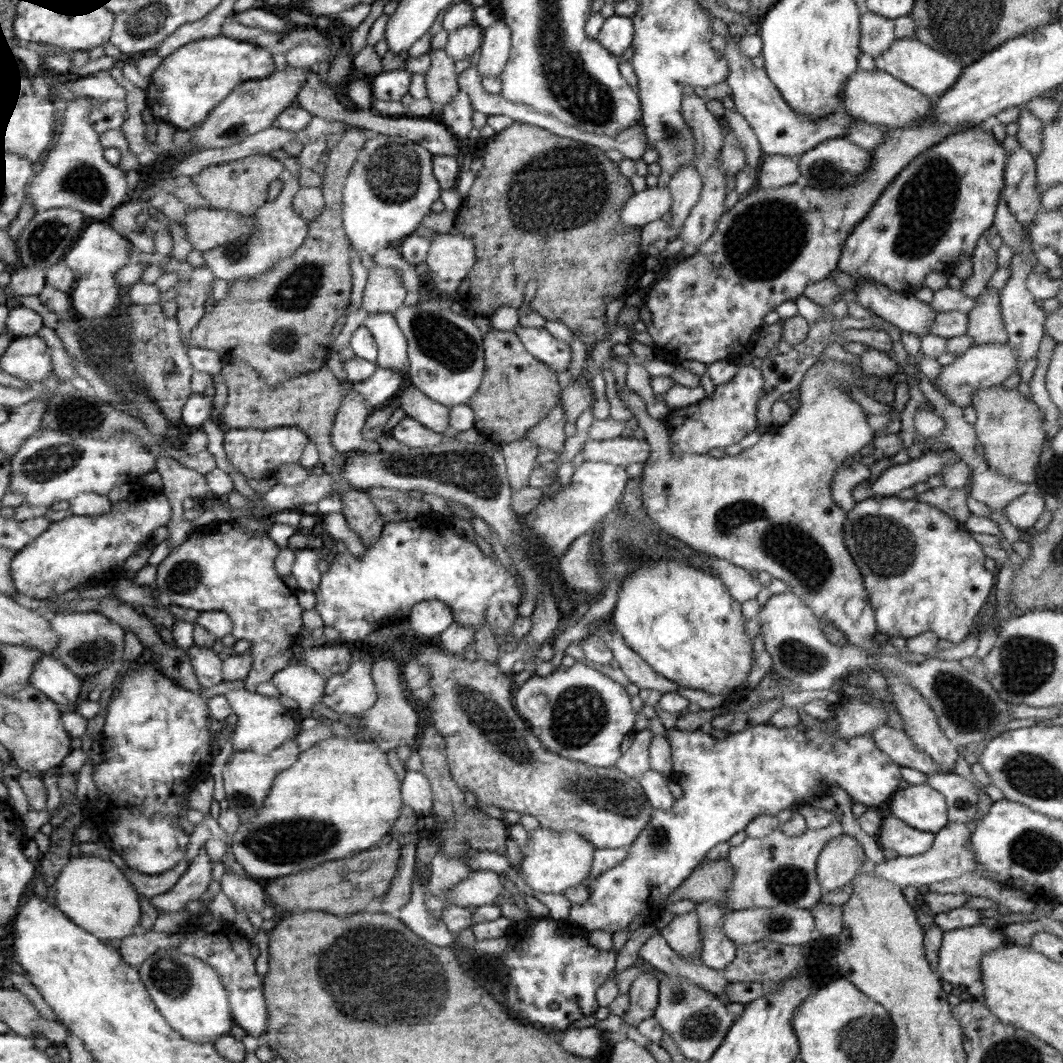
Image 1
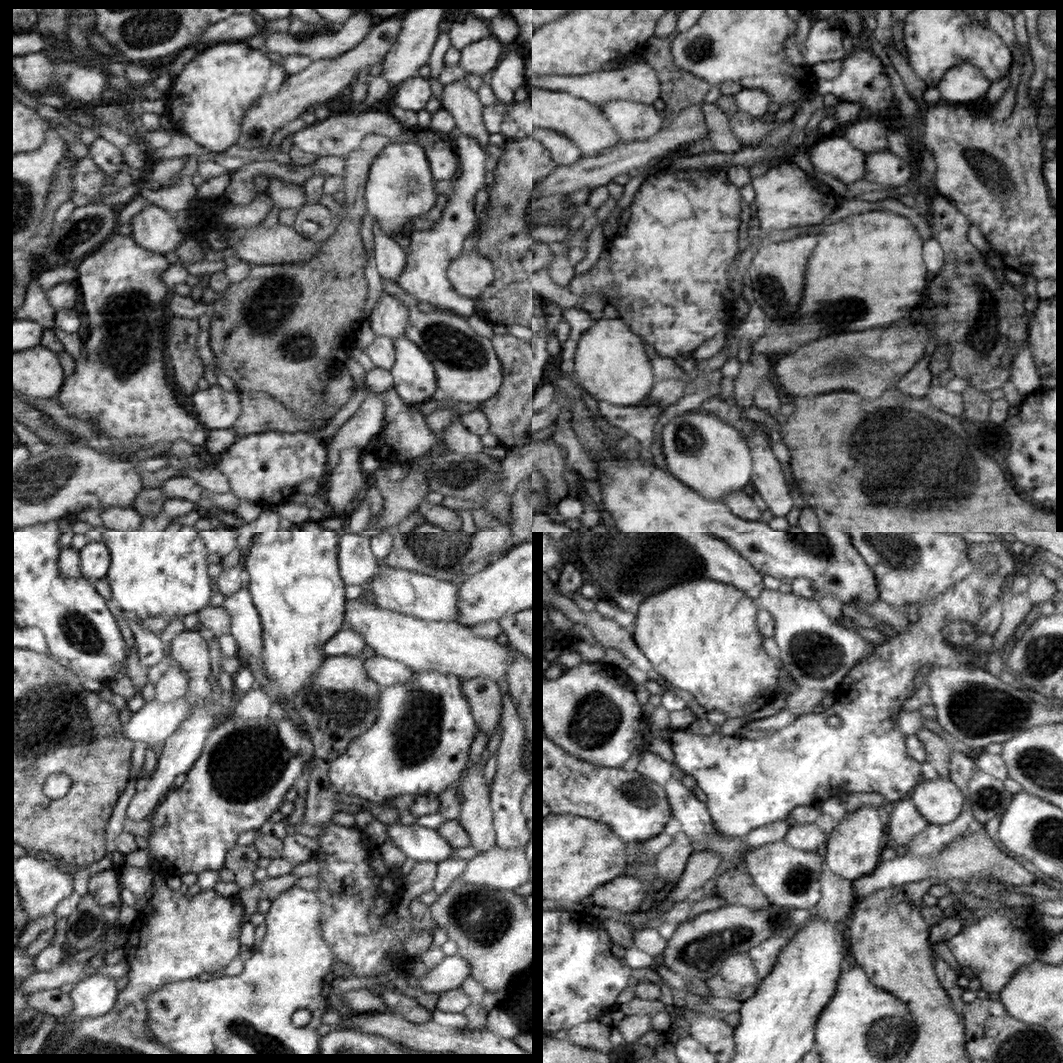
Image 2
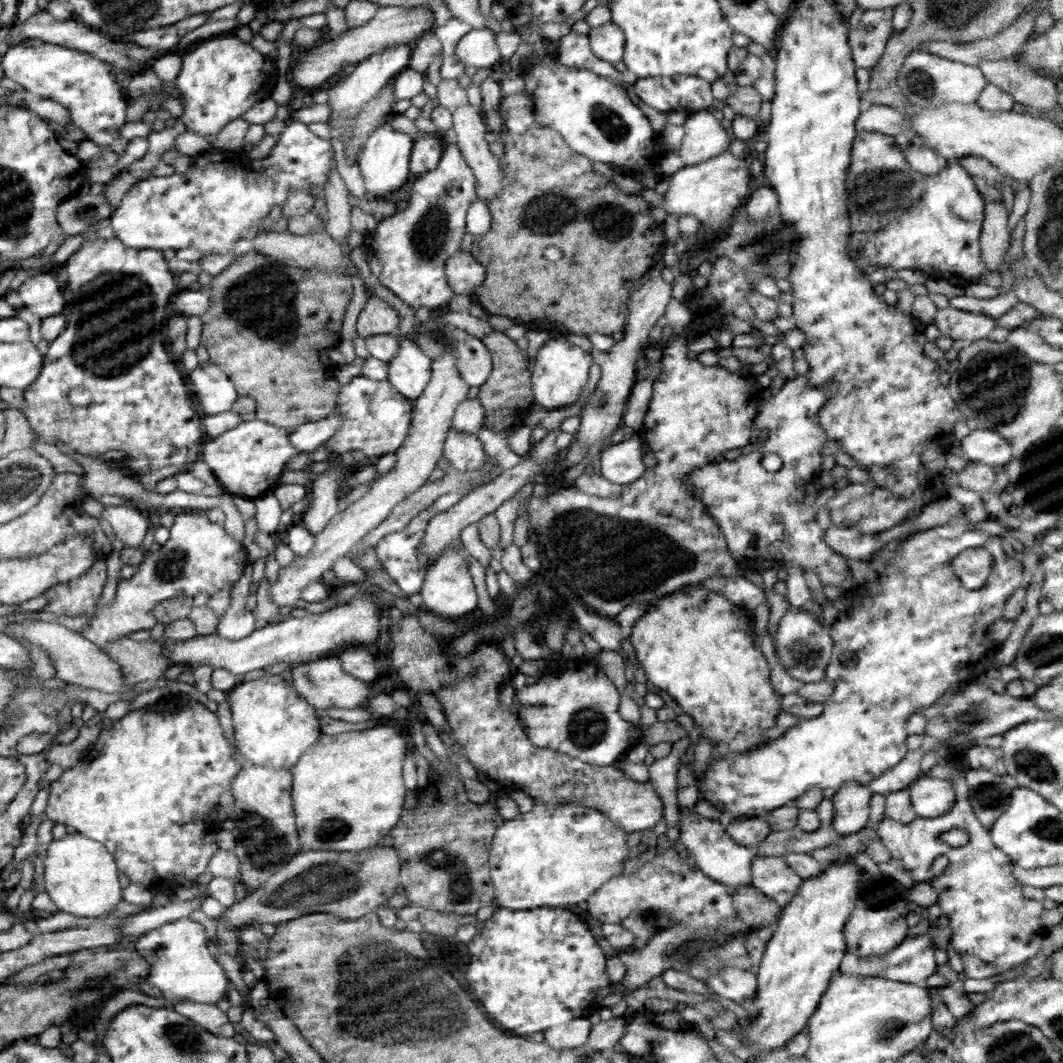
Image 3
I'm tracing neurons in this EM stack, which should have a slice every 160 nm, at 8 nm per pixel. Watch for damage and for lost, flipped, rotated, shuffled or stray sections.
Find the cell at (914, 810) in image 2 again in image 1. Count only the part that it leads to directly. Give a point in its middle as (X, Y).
(894, 834)

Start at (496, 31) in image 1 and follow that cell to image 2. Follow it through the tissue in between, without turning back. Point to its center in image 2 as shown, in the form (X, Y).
(510, 76)

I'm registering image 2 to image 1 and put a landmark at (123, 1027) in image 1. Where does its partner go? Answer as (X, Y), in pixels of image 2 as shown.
(647, 505)

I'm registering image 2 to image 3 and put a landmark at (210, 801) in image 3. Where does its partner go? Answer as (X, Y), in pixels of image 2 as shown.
(734, 279)

